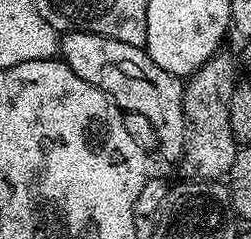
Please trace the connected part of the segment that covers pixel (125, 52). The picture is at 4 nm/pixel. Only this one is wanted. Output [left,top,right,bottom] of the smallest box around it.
[59,33,185,162]

